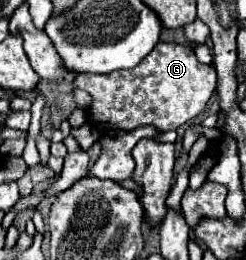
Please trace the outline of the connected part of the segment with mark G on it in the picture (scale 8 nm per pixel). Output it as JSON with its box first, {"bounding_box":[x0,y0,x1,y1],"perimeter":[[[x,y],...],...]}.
{"bounding_box":[72,42,216,132],"perimeter":[[[158,42],[136,68],[114,74],[76,74],[72,86],[92,96],[88,123],[99,132],[107,126],[114,130],[134,130],[144,124],[166,132],[176,130],[204,110],[216,90],[216,70],[200,64],[190,46]]]}

